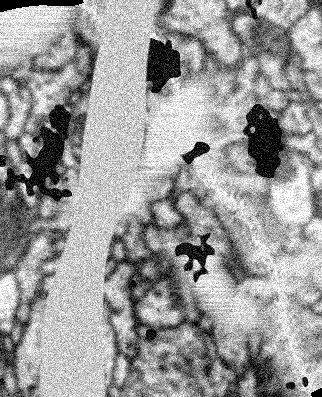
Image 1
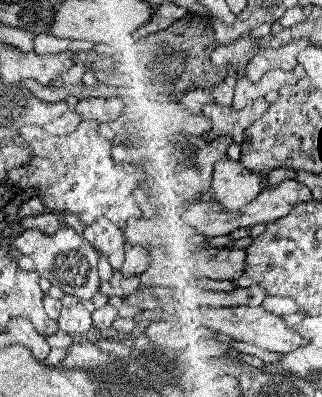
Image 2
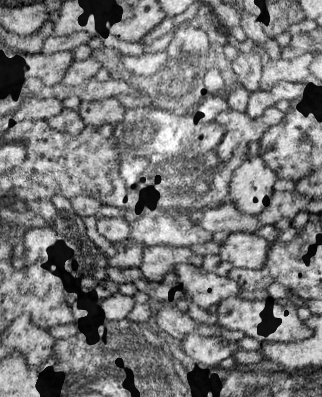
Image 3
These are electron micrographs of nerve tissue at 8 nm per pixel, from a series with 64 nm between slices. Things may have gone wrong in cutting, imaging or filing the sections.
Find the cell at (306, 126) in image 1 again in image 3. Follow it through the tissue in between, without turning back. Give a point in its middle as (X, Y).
(95, 113)

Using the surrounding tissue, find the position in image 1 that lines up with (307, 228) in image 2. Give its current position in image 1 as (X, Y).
(208, 375)

